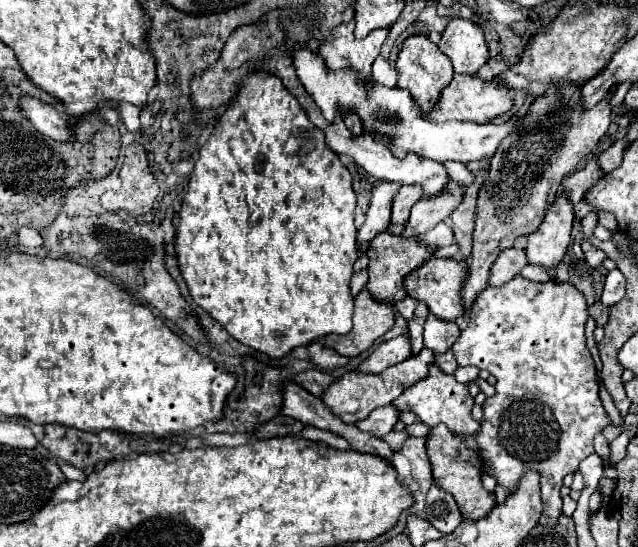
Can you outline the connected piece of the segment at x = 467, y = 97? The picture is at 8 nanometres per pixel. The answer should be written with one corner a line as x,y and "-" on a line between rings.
459,76
451,80
451,84
443,90
439,104
435,110
429,113
423,113
423,118
431,122
446,122
449,120
477,122
477,124
487,124
493,118
509,112
513,108
513,96
511,90
505,88
497,80
481,80
479,76

